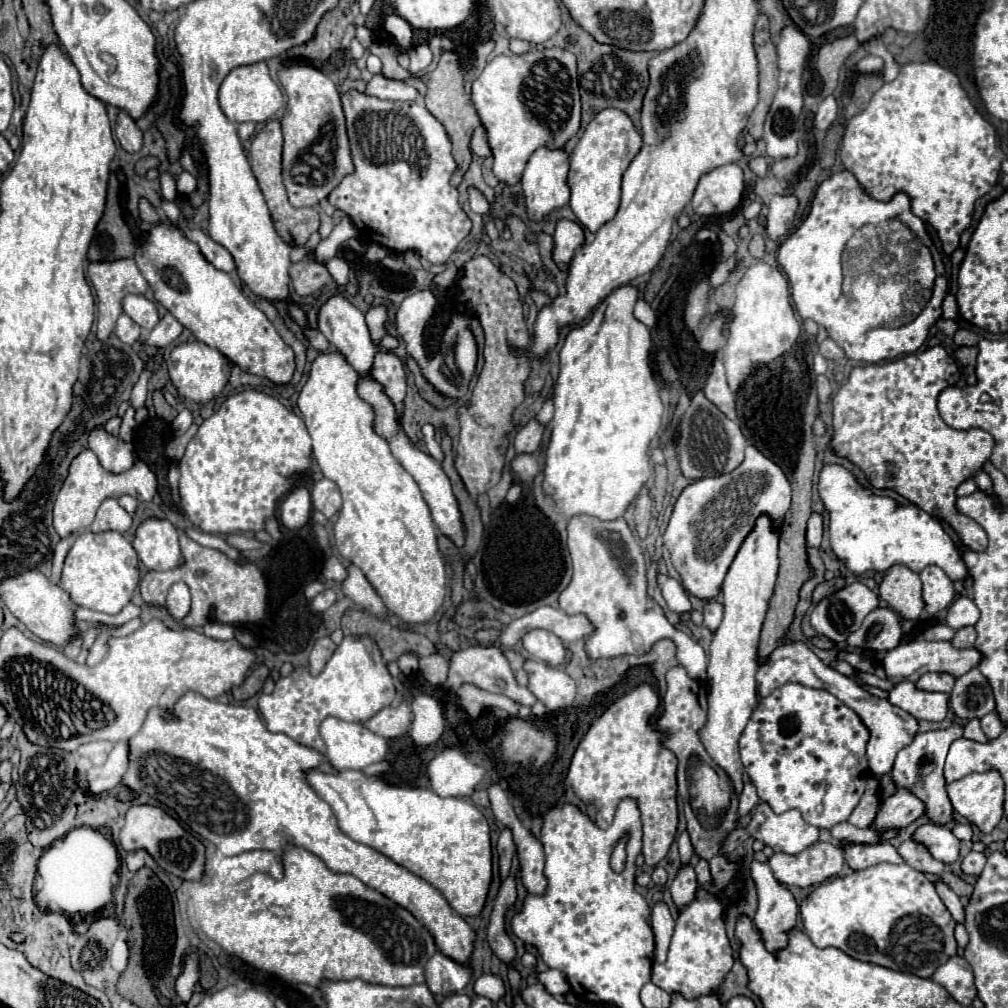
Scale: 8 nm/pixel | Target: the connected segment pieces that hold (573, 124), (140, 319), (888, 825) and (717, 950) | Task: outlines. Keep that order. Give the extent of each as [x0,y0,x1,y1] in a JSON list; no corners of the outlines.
[[472,47,580,185],[122,295,160,331],[870,791,924,833],[652,891,732,999]]

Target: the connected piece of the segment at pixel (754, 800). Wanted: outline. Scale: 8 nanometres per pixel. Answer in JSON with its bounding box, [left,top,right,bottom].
[738,783,758,817]

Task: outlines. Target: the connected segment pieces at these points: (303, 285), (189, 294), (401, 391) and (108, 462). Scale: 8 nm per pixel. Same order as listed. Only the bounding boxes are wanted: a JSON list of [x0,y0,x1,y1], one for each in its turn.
[[290,255,332,297],[136,199,296,385],[366,351,408,417],[88,427,134,473]]

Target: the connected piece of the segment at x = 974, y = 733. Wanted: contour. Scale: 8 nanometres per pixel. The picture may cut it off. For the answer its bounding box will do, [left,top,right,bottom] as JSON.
[964,719,988,743]

